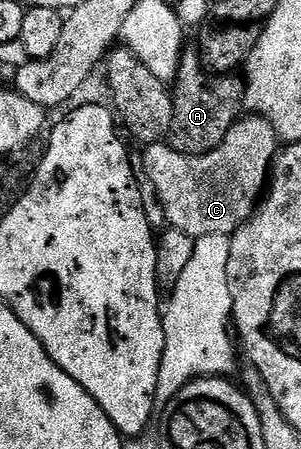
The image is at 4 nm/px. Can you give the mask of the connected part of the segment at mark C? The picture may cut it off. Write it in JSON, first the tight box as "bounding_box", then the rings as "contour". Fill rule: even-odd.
{"bounding_box":[143,117,278,240],"contour":[[[242,117],[211,153],[184,155],[165,141],[148,144],[144,148],[143,175],[151,181],[170,228],[192,235],[195,240],[208,235],[231,237],[257,210],[278,150],[273,124],[260,117]]]}

